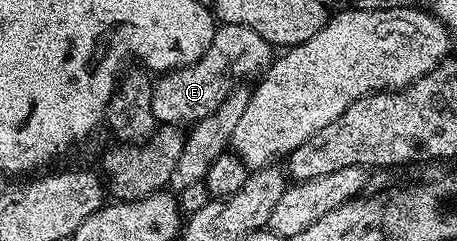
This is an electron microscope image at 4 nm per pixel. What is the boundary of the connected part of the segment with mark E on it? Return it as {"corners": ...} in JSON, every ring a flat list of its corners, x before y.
{"corners":[[222,24,215,27,208,50,195,64,176,68,153,81,152,114,155,121,159,125,193,126,200,120,206,120,249,76,257,77,270,67,270,52,271,44,260,38,256,30,248,30,248,26]]}

